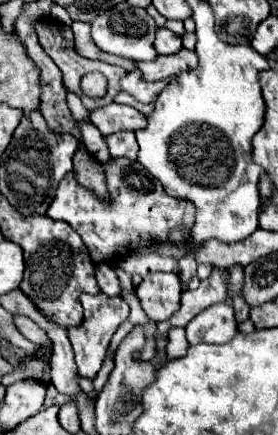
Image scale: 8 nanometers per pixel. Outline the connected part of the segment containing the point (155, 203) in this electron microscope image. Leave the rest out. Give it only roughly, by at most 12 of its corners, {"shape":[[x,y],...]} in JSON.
{"shape":[[102,163],[108,199],[70,171],[46,215],[94,263],[166,241],[194,223],[142,163]]}

